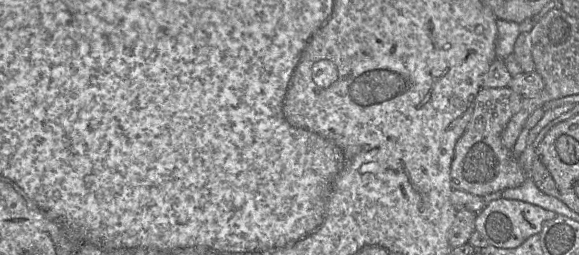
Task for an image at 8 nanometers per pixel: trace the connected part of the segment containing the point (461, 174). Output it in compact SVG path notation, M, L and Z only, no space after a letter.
M510 87L481 88L476 96L471 119L455 145L451 164L451 186L485 197L494 192L520 186L528 174L513 152L502 142L502 133L510 119L520 110L522 97Z

